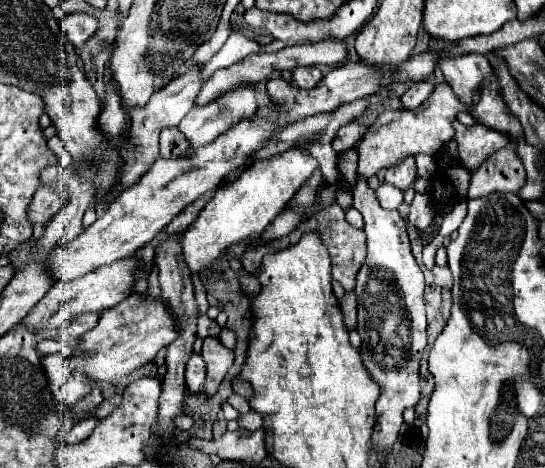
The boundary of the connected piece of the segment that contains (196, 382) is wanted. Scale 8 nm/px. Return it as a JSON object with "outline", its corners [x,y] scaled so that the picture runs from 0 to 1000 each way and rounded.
{"outline":[[[354,756],[350,769],[343,774],[343,791],[339,791],[339,812],[343,812],[347,846],[361,846],[365,838],[372,838],[376,799],[380,799],[380,786],[372,778],[372,765],[365,756]]]}

